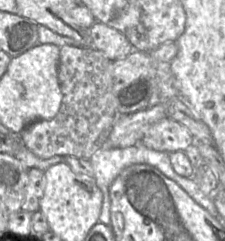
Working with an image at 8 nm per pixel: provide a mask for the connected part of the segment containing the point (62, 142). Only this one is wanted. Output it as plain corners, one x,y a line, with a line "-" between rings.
66,44
60,47
59,52
58,81
62,92
59,111
49,120
38,120
25,127
20,133
20,142
41,159
53,156
90,159
99,149
110,146
108,137
113,124
120,115
126,115
119,114
115,107
112,88
113,61
92,47
76,47

